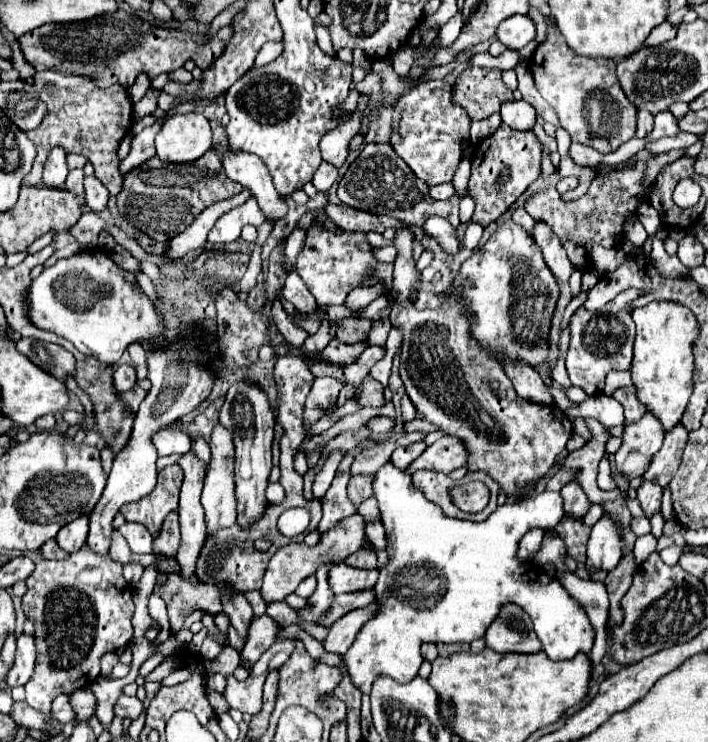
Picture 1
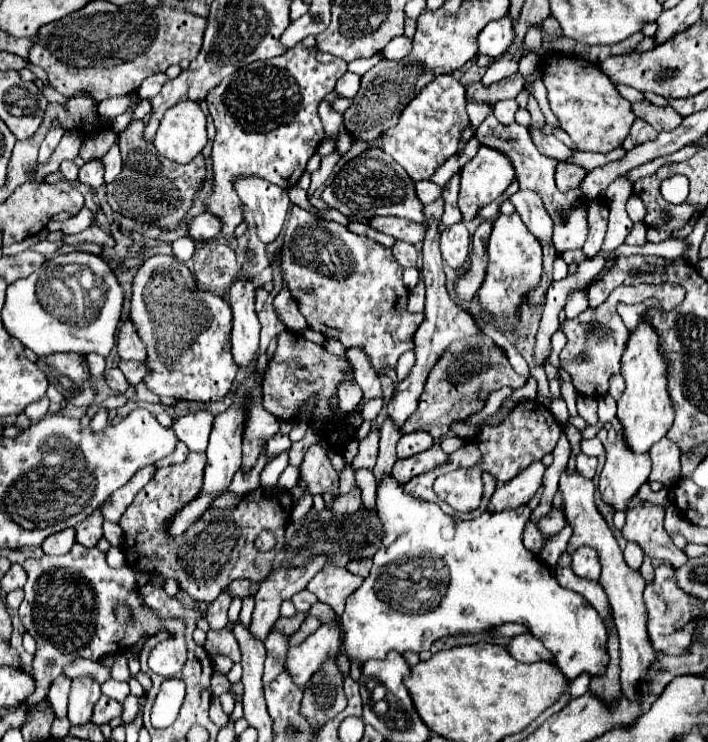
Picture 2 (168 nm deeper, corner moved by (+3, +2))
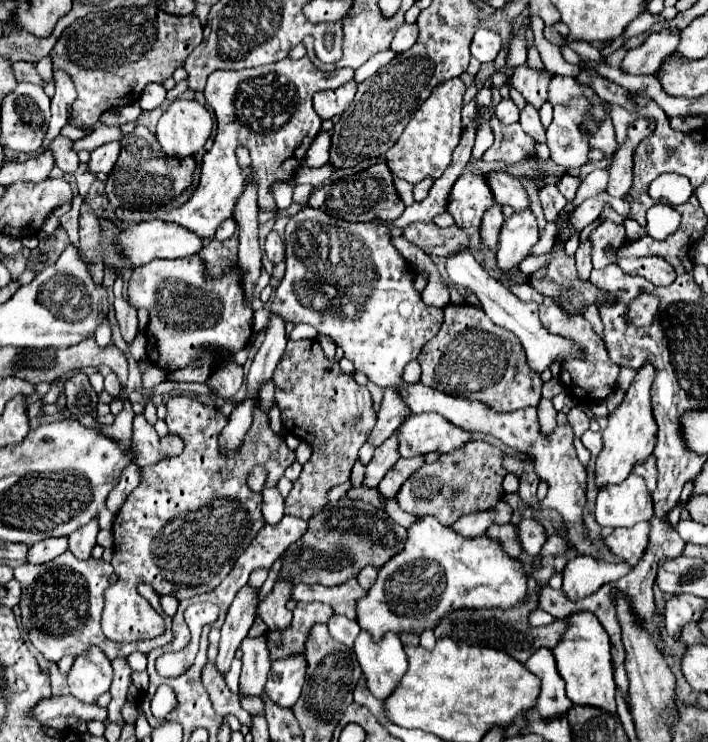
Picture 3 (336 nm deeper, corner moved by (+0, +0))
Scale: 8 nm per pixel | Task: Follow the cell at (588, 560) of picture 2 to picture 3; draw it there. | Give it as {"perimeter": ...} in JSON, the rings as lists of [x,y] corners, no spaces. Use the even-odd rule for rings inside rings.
{"perimeter":[[[578,555],[570,559],[564,567],[564,593],[570,599],[582,599],[592,595],[603,584],[618,580],[630,573],[632,565],[626,561],[620,563],[607,563],[586,555]]]}

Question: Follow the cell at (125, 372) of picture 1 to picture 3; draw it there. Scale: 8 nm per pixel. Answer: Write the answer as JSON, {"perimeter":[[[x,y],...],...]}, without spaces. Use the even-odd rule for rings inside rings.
{"perimeter":[[[108,373],[108,375],[104,377],[104,389],[106,389],[112,397],[120,397],[122,385],[120,385],[120,381],[118,381],[118,377],[116,377],[114,373]]]}

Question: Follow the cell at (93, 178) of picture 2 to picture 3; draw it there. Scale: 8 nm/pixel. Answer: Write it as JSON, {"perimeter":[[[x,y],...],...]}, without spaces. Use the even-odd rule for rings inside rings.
{"perimeter":[[[112,141],[112,143],[106,143],[98,149],[94,149],[90,153],[90,161],[88,161],[88,169],[90,173],[110,173],[110,169],[114,167],[116,159],[120,155],[120,143],[118,141]]]}

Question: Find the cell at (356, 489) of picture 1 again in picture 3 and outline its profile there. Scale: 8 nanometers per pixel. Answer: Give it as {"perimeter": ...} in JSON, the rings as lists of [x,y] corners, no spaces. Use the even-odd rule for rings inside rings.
{"perimeter":[[[384,389],[384,401],[378,411],[376,425],[368,435],[368,443],[372,447],[382,445],[384,439],[388,439],[390,433],[394,433],[394,429],[398,429],[400,421],[408,415],[410,415],[410,409],[406,409],[406,405],[402,405],[402,397],[398,397],[398,391]]]}

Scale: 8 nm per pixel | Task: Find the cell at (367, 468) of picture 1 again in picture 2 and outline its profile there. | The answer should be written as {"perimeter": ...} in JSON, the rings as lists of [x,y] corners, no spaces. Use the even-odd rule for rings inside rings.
{"perimeter":[[[475,335],[475,337],[453,341],[439,357],[437,365],[431,369],[425,383],[425,391],[419,399],[419,407],[413,419],[407,419],[407,425],[403,425],[403,433],[425,429],[435,439],[439,439],[449,433],[453,421],[467,421],[471,415],[479,413],[485,407],[489,393],[501,387],[519,389],[525,383],[527,379],[513,371],[501,347],[495,345],[491,337]]]}

